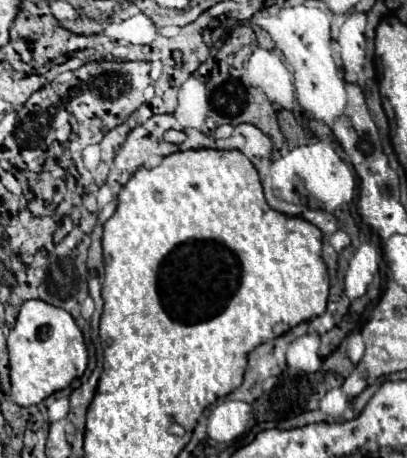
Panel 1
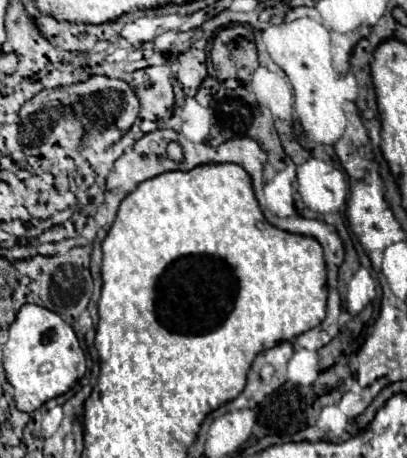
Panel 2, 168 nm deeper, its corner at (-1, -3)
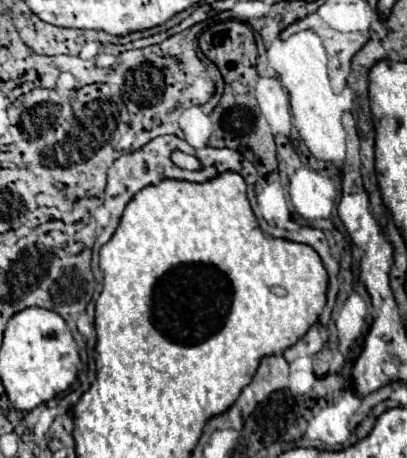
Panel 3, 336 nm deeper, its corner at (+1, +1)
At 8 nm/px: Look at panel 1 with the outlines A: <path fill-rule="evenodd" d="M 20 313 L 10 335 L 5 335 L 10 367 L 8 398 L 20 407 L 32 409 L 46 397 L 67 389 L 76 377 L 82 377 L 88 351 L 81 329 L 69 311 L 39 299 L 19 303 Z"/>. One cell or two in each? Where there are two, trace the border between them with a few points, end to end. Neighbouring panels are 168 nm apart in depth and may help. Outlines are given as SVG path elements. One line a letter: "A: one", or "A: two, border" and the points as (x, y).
A: one

